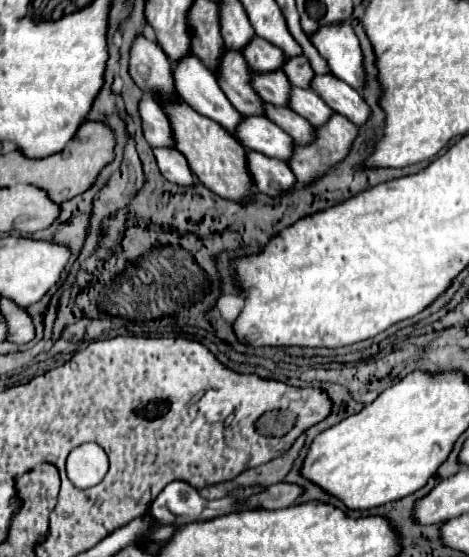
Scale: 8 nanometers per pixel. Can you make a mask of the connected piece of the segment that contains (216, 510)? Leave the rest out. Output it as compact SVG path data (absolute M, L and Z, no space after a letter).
M186 482L168 484L150 504L150 512L156 518L156 522L178 522L178 524L208 520L236 510L250 510L250 506L232 506L228 498L206 500Z

